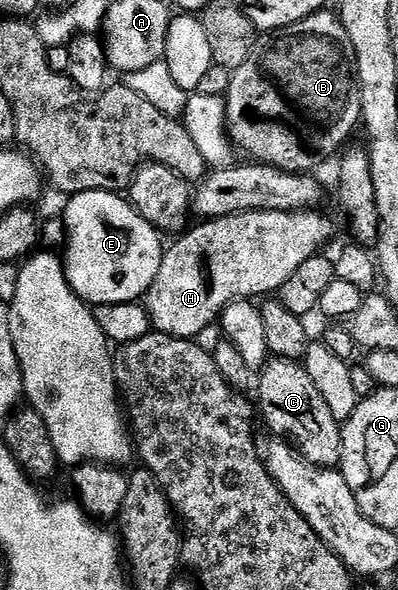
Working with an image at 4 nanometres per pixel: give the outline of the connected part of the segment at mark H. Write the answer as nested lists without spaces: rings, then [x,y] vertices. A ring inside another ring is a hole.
[[[303,210],[301,212],[237,212],[231,216],[224,218],[216,218],[215,220],[202,220],[198,225],[191,227],[177,237],[178,240],[174,245],[167,247],[162,253],[162,261],[160,262],[160,270],[156,274],[156,278],[152,282],[152,286],[147,290],[144,297],[144,307],[150,316],[150,322],[153,331],[163,332],[165,336],[175,336],[177,340],[194,340],[198,335],[209,326],[210,323],[217,321],[221,317],[223,310],[235,300],[241,298],[253,301],[254,296],[259,298],[269,297],[271,294],[277,293],[280,286],[284,286],[284,282],[288,282],[288,278],[292,278],[292,274],[296,274],[296,270],[300,270],[300,265],[308,262],[308,258],[319,255],[323,251],[322,248],[326,244],[326,239],[333,234],[334,228],[330,225],[330,220],[326,216],[321,216],[318,210]]]

